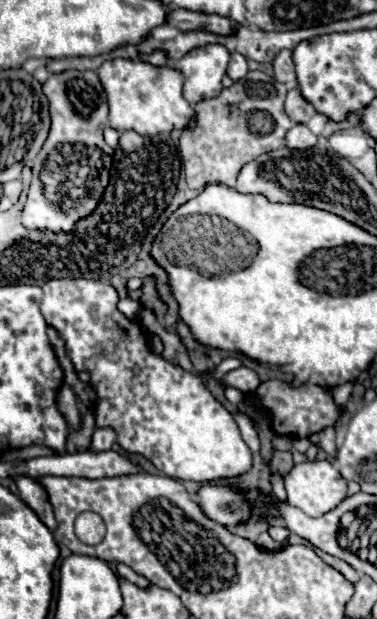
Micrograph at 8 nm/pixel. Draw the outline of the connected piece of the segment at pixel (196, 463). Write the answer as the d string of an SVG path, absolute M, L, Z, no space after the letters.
M72 278L72 280L50 280L42 286L42 292L44 292L44 298L42 298L42 304L40 304L40 312L46 320L48 326L56 328L56 332L60 334L60 338L64 340L64 348L66 348L66 354L68 358L72 360L74 368L80 372L88 372L90 374L90 384L96 392L96 428L112 428L116 432L116 442L122 446L122 450L126 454L140 454L144 456L146 460L150 460L162 474L170 476L170 478L178 478L178 480L194 480L194 482L212 482L212 480L218 480L218 478L234 478L234 476L240 476L244 474L246 470L250 470L252 466L252 452L250 448L244 444L244 440L240 438L240 430L236 428L236 422L232 418L232 414L212 396L212 392L206 388L204 380L198 376L198 374L192 374L192 372L186 372L182 370L178 364L172 364L170 360L162 358L160 354L154 354L148 346L148 338L144 334L144 328L136 322L136 320L130 320L126 318L118 308L118 292L116 288L110 284L110 282L104 282L104 280L86 280L86 278Z

